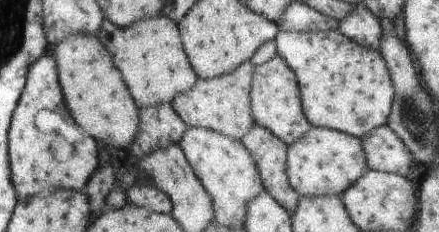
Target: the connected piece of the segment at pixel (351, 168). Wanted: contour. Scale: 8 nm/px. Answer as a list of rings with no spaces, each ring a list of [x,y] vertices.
[[[311,127],[304,137],[287,147],[286,166],[290,186],[299,196],[339,196],[369,170],[359,138],[322,127]]]

